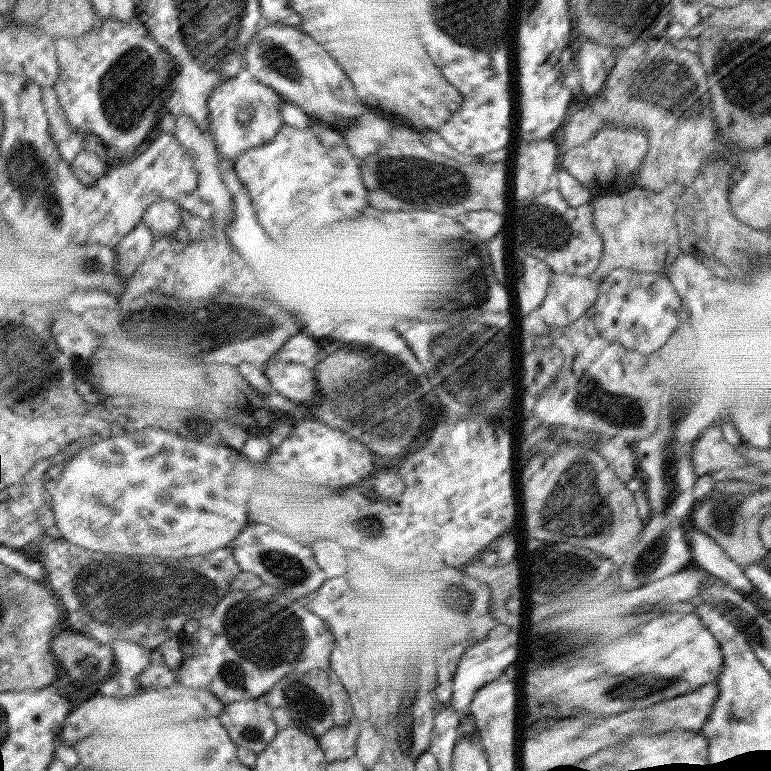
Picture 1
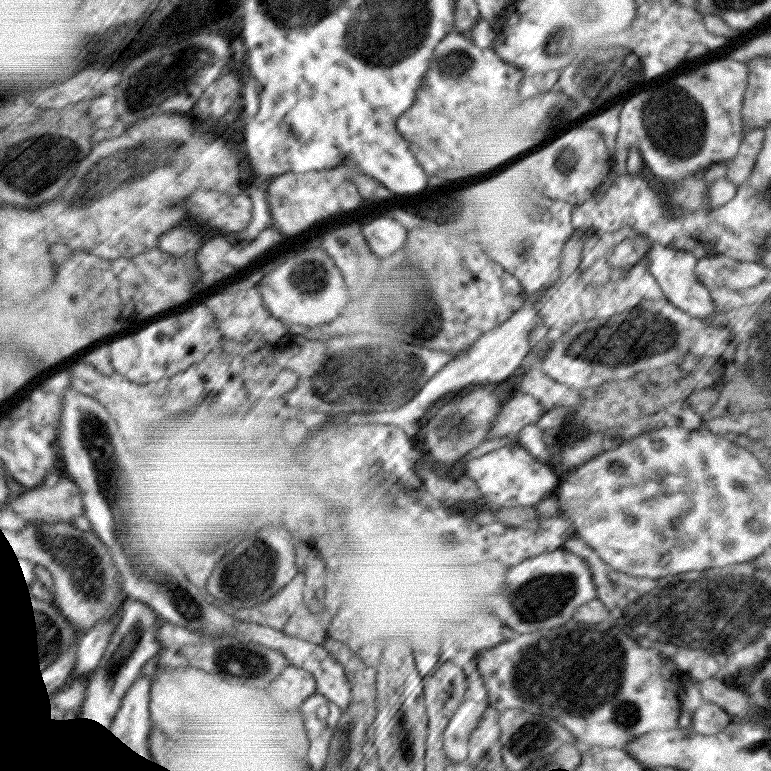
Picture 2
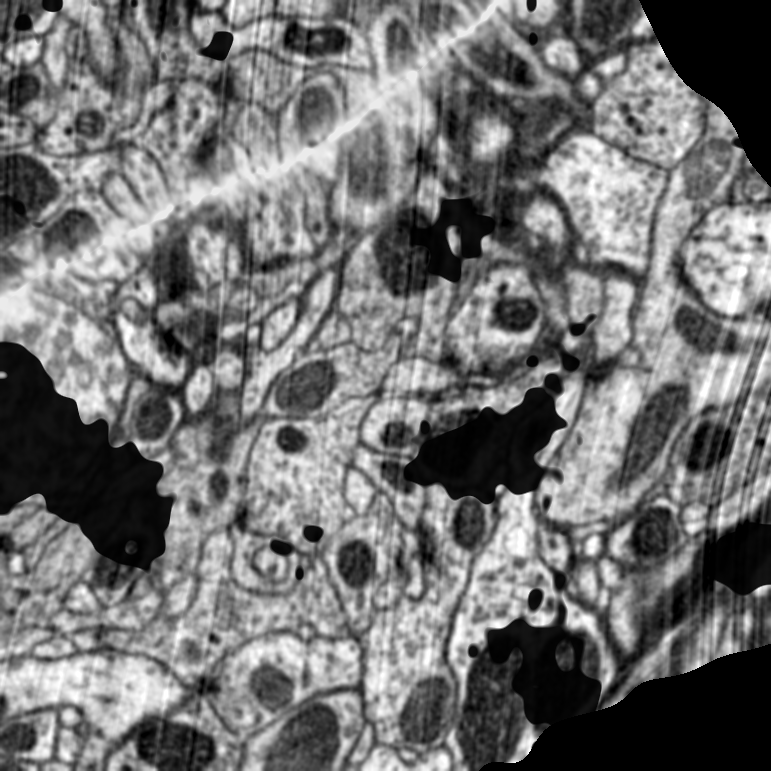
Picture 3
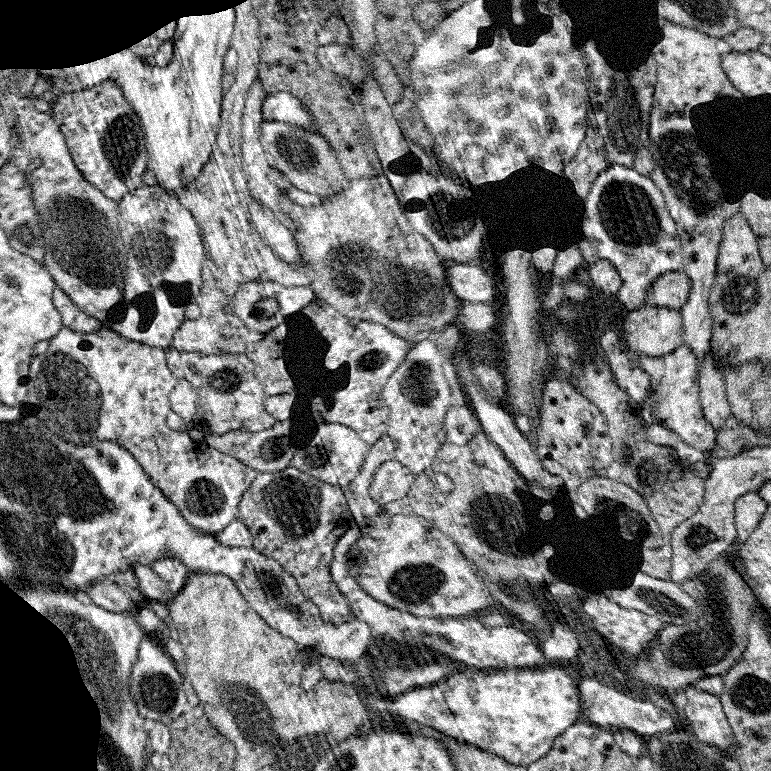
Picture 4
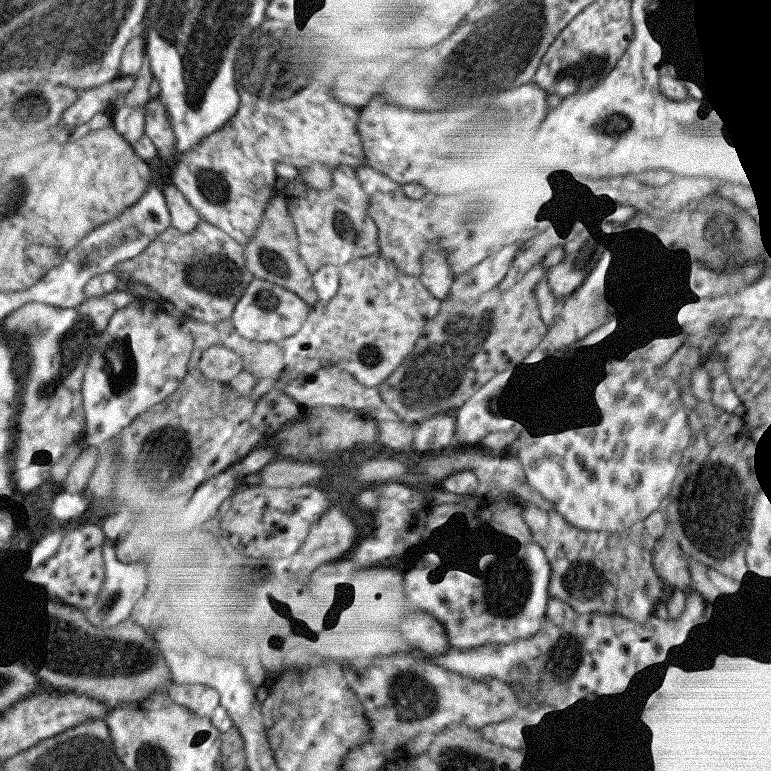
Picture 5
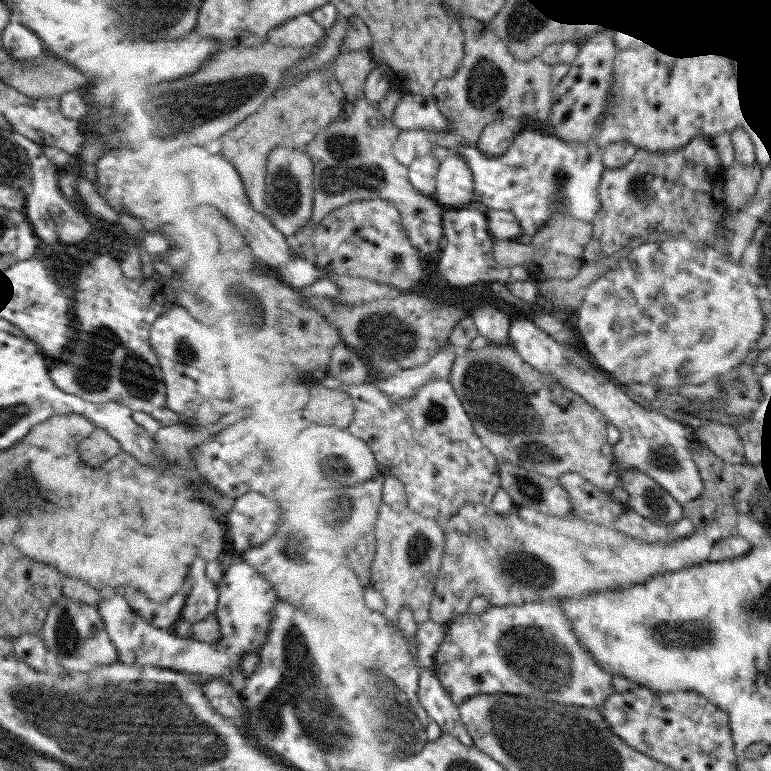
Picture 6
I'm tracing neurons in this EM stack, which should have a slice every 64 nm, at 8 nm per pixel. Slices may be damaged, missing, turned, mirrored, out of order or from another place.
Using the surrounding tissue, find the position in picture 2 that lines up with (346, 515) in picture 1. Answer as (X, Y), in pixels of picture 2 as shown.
(477, 529)

